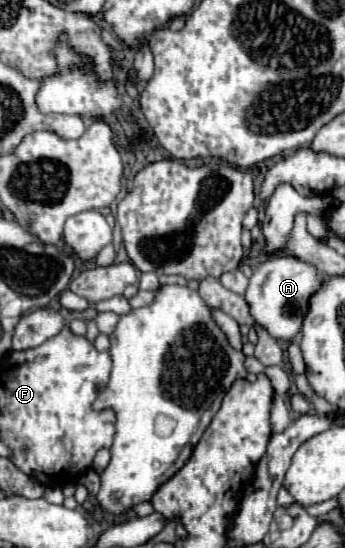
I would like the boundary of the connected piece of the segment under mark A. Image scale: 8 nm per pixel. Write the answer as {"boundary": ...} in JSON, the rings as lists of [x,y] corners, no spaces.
{"boundary":[[[282,256],[266,260],[254,270],[244,298],[248,298],[252,316],[256,322],[260,322],[260,326],[264,326],[274,338],[290,342],[302,332],[302,324],[308,314],[308,300],[322,288],[324,282],[326,276],[320,274],[314,264],[308,264],[294,256]]]}

